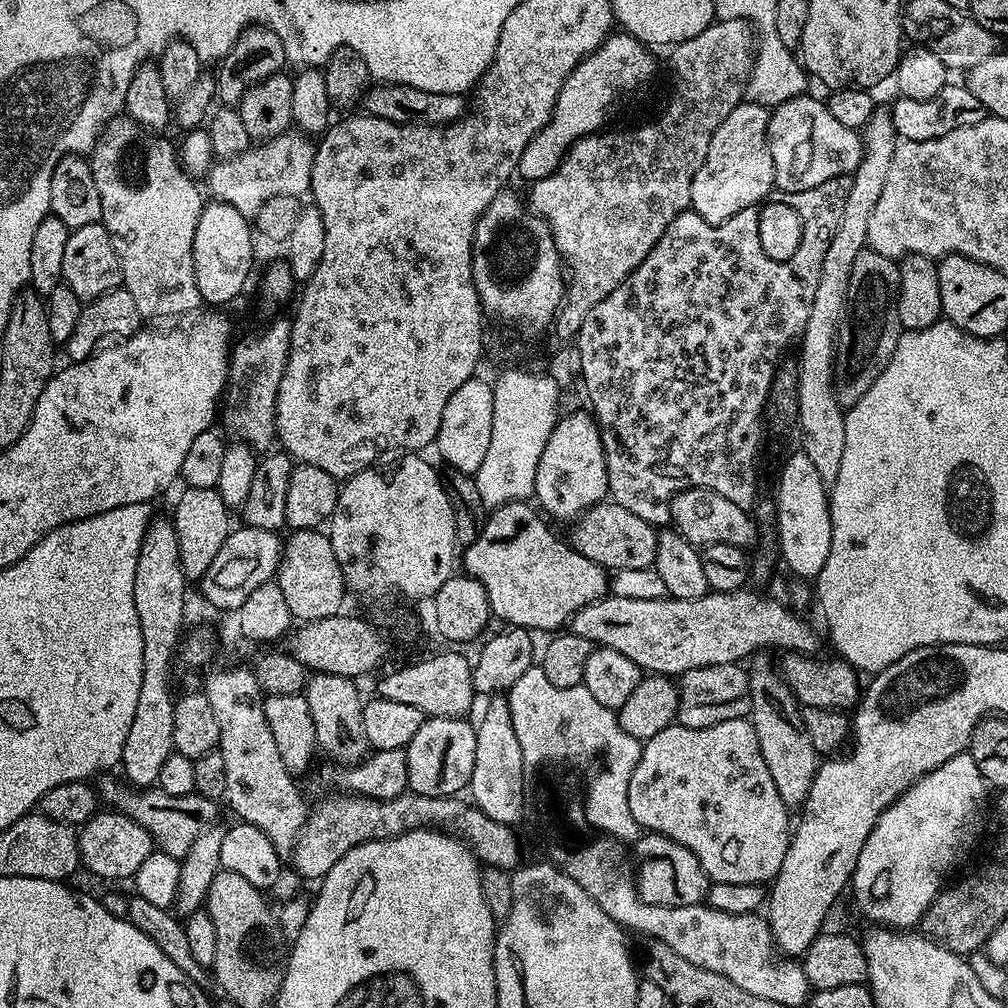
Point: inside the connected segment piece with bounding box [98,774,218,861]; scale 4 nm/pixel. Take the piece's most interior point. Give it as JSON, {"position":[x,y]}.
{"position":[174,823]}

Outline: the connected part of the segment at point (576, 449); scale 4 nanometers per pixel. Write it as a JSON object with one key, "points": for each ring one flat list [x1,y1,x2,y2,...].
{"points":[[588,410,572,412,569,416,561,415,546,442,546,450,542,450,542,458,538,460,535,503,553,521,556,519,572,522,587,508,593,508,608,495,606,454,595,415]]}

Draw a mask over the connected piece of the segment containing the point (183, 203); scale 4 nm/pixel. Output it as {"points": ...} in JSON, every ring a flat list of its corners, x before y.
{"points":[[121,114,108,121,100,136,96,139,95,146,90,153,90,163,94,182,98,184,98,198,102,198,102,214,100,219,104,228,110,234,114,250,120,259,120,270,122,273,122,286,134,297,135,305,138,306,141,317,148,316,184,316,192,312,196,307,201,307,202,301,198,294,198,282,194,282,194,258,192,247,194,246,194,230,198,226,198,218,202,214,206,200,200,197,200,188,197,181,185,170,180,162,180,153,175,143,164,137,164,134,153,134,149,129,143,128,138,122,134,122,127,114]]}

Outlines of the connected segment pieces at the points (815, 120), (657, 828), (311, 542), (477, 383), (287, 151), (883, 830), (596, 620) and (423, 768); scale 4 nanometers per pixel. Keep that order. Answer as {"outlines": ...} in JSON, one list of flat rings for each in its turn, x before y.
{"outlines":[[[812,94,795,96,790,98,790,102,782,102,771,109,768,118,768,145,770,158,774,158,775,187,782,192,814,190,814,186,822,186,822,182,830,182,830,178,851,176,864,157,861,133,850,126,842,126,842,122,837,122,830,114,827,103,823,99,815,100]],[[748,718,718,722,718,726,706,726,705,728,687,728,679,722,673,722,666,730,658,730,658,734,654,734,654,738,643,741,640,748,640,761,634,766,628,779,628,801,634,822,638,822,641,829,657,832,689,848,698,858,700,865,703,866,709,881,712,882,729,880,730,882,755,884,763,881,764,872,775,873,780,857,788,849,790,824,788,828,787,822,780,816,789,815,790,809,784,805,782,798,778,798,778,789,774,786,774,778,770,778,770,770,766,770,766,758,762,758,762,750,758,750,758,734,754,734,754,726,751,719]],[[297,528,287,533,283,541,280,565,277,566,274,583,282,590,293,621,307,622,341,615,346,597,344,575,334,558,334,546,330,546,327,531,315,528]],[[480,379,462,382,462,386,450,394,450,402,446,402,446,410,442,410,442,422,434,441,434,448,440,451,447,467,473,474,478,466,482,466,482,458,486,458,486,450,490,446,490,426,494,426,492,384]],[[289,130,278,134,278,138,256,142,245,149,244,152,232,157,231,160,220,160,215,166,208,169,206,181,208,188,215,199,234,206,243,216,255,217,257,210,266,202,266,198,272,198,278,194,290,194,303,197,312,186,312,171,314,170,314,158,316,157,316,144,313,137,307,132]],[[962,751,954,758,950,758,950,762,942,762,942,766,938,766,930,774,926,774,921,780,911,784,888,809,881,812,870,838,866,838,866,846,862,846,862,854,858,854,856,870,852,873,850,881,850,892,856,895,856,904,866,919,873,920,871,922,873,925,887,926,893,930,912,930,923,921,926,909,934,902,936,896,941,895,948,872,954,871,959,866,960,859,975,846,976,839,980,836,980,815,984,812,984,791,986,791,986,785,974,758,967,751]],[[709,590,702,598,689,600,650,600,605,594,602,599,582,606,582,610,572,615,570,631,578,634,578,638,586,638,594,646,626,654,626,658,630,658,630,662,637,664,645,673,673,678,679,678,686,670,698,670,698,666,740,664,761,650,772,650,768,648,801,654,816,654,821,651,819,634,800,617,802,615,799,611,793,610,784,600,771,600,768,596,759,596,756,592,748,591]],[[433,716,431,718,425,719,422,726,418,726,418,734,414,734,414,738,410,738,406,749,406,774,408,775,408,791,416,792,420,796,456,796,457,794,469,787,472,783,472,775,474,774,474,746,476,745,476,730,475,727,467,719,461,718,459,716]]]}

